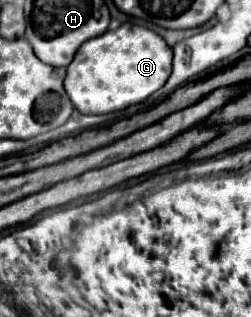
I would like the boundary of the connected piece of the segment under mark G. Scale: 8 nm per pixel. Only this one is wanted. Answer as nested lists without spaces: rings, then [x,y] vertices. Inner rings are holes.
[[[123,23],[119,29],[107,31],[77,49],[67,67],[63,87],[73,107],[85,115],[121,111],[145,101],[151,93],[163,87],[171,75],[171,59],[171,47],[161,35],[137,23]]]

